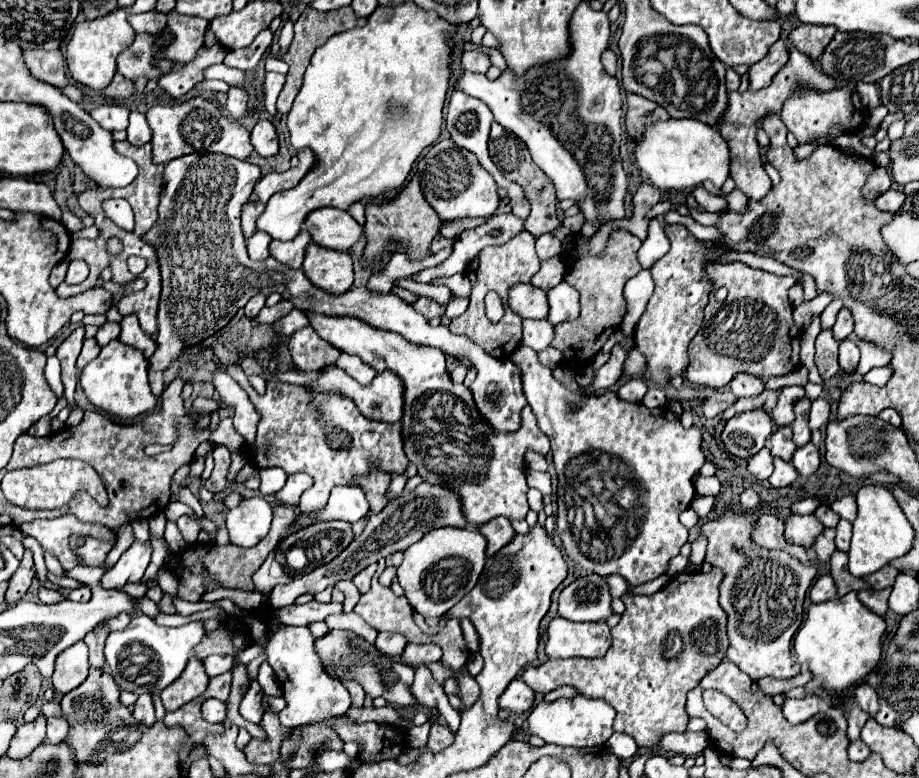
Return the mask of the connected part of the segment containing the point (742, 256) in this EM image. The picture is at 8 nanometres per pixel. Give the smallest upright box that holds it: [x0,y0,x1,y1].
[721,251,800,283]

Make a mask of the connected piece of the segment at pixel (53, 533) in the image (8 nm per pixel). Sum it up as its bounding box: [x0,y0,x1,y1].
[18,512,116,570]

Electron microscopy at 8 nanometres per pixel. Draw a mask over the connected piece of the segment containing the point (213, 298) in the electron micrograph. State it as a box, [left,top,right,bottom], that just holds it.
[144,154,526,432]

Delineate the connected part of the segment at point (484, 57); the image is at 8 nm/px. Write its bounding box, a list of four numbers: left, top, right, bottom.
[462,50,492,74]

